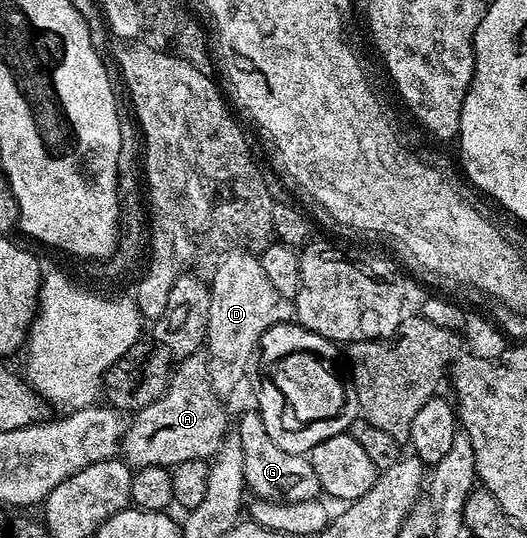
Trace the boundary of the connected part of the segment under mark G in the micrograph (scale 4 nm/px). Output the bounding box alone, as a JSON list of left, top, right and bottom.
[236,410,320,501]

